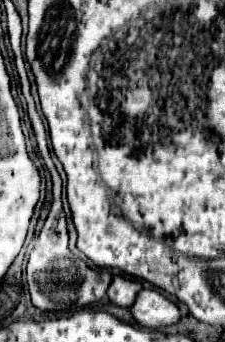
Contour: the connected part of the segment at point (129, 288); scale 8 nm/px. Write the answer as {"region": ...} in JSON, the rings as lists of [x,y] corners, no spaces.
{"region":[[[115,274],[113,276],[113,282],[109,284],[109,290],[107,290],[107,298],[111,304],[115,306],[123,306],[123,308],[129,308],[135,300],[135,294],[141,290],[141,284],[129,280],[127,276],[123,274]]]}

